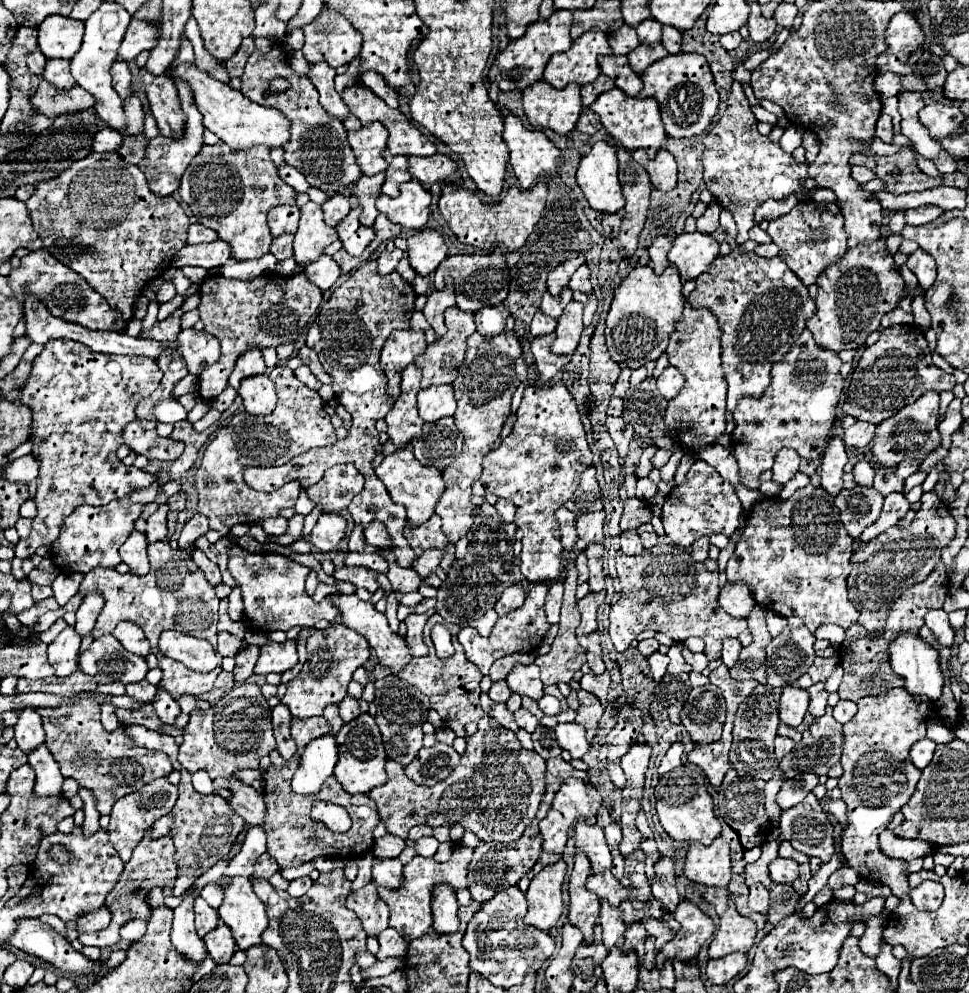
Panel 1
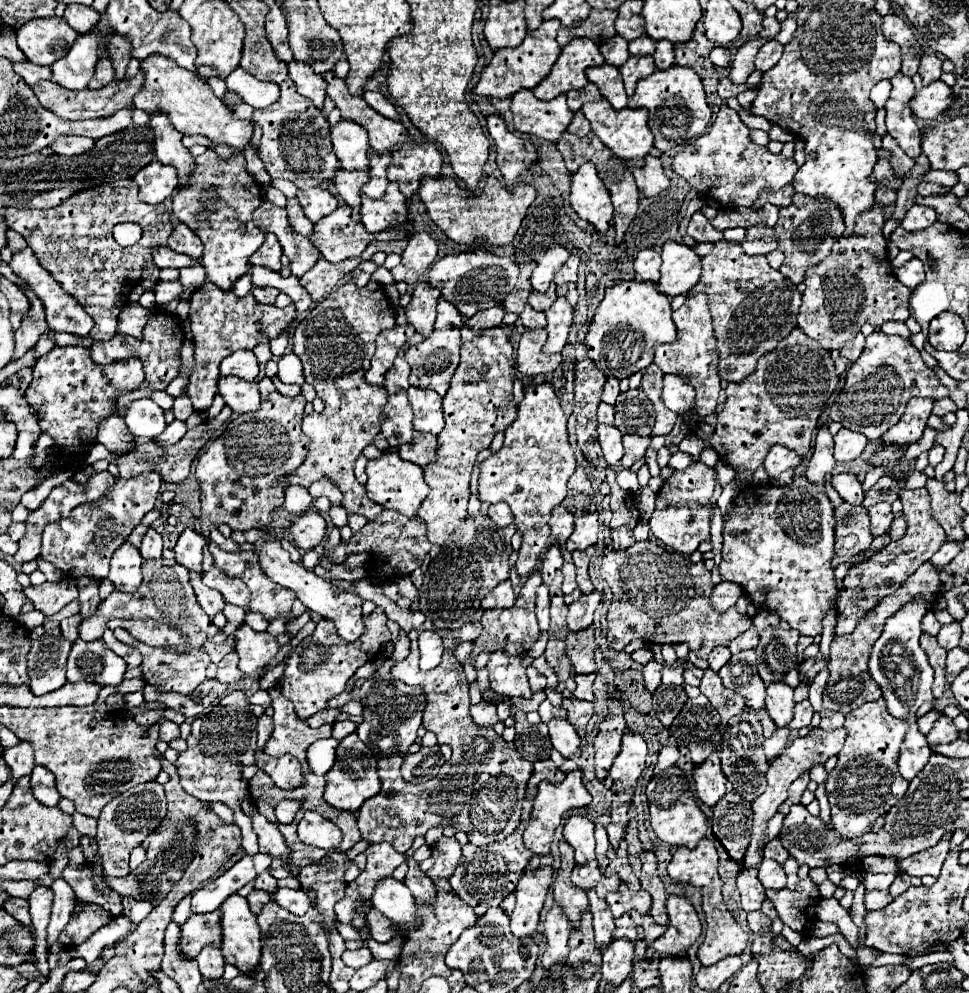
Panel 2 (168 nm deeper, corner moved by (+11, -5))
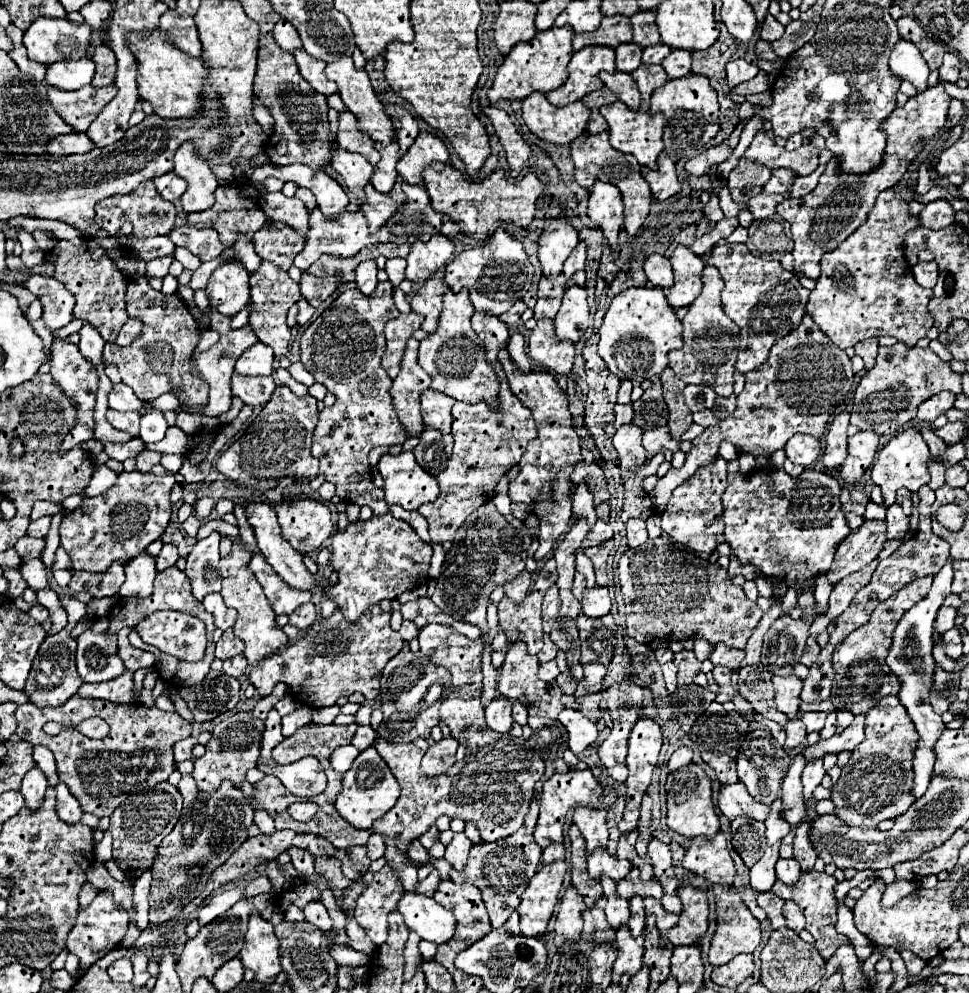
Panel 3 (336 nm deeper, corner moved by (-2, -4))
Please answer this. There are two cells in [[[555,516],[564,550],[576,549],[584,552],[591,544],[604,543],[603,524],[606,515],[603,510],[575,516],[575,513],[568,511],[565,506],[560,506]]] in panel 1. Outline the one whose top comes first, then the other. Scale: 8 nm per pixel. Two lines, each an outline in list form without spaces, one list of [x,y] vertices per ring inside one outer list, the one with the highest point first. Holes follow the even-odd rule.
[[[560,506],[556,510],[555,516],[559,523],[562,547],[564,550],[574,550],[578,536],[575,513],[568,511],[565,506]]]
[[[603,510],[583,513],[576,516],[576,528],[578,532],[577,542],[574,545],[576,550],[584,552],[587,546],[595,543],[604,543],[604,519]]]

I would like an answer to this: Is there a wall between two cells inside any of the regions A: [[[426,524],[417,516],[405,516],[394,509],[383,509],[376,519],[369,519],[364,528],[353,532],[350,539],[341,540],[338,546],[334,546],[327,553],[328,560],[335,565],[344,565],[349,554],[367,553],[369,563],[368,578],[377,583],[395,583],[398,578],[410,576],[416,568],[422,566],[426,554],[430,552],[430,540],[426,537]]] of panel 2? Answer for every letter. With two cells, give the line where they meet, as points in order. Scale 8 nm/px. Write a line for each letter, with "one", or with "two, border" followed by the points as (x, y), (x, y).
A: one

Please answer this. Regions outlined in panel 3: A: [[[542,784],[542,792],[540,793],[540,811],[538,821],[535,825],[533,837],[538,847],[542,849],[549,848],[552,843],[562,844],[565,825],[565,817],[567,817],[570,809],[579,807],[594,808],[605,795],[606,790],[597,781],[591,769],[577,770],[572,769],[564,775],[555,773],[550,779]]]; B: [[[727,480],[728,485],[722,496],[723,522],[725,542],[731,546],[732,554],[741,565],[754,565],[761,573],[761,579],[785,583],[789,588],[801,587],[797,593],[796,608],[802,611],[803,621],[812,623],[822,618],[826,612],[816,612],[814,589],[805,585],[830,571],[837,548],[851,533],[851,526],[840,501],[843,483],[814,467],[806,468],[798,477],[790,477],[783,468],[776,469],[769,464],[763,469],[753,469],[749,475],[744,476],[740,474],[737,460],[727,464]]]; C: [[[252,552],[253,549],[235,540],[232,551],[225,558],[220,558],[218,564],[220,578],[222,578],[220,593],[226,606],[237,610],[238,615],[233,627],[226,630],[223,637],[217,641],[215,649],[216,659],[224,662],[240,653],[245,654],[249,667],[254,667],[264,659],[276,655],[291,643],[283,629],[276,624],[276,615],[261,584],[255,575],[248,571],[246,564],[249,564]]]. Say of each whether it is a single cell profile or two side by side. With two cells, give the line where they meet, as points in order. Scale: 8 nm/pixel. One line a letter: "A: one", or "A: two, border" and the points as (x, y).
A: one
B: one
C: two, border (232, 628), (244, 643), (243, 652)

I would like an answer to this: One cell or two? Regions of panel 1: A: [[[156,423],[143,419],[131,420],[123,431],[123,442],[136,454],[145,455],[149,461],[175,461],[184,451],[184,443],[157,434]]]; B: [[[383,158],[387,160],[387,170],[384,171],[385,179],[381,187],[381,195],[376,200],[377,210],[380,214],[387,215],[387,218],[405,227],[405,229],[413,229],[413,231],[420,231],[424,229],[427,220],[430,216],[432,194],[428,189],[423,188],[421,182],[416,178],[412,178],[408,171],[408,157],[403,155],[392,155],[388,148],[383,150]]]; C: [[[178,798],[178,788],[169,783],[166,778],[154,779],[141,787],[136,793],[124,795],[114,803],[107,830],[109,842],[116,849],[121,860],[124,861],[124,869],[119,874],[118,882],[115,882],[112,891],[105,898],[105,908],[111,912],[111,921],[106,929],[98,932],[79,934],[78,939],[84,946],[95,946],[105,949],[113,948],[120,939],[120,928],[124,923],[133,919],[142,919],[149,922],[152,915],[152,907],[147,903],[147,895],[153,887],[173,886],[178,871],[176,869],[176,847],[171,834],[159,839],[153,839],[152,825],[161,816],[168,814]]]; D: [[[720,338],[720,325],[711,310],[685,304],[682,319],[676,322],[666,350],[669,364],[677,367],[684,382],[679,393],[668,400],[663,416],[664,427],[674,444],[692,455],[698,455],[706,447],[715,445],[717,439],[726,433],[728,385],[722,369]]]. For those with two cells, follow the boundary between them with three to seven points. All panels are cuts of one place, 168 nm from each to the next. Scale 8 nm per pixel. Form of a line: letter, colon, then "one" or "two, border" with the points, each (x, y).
A: one
B: two, border (411, 177), (399, 187), (399, 192), (394, 197), (382, 194)
C: two, border (151, 826), (145, 831), (142, 838), (132, 849), (130, 857), (124, 862)
D: one

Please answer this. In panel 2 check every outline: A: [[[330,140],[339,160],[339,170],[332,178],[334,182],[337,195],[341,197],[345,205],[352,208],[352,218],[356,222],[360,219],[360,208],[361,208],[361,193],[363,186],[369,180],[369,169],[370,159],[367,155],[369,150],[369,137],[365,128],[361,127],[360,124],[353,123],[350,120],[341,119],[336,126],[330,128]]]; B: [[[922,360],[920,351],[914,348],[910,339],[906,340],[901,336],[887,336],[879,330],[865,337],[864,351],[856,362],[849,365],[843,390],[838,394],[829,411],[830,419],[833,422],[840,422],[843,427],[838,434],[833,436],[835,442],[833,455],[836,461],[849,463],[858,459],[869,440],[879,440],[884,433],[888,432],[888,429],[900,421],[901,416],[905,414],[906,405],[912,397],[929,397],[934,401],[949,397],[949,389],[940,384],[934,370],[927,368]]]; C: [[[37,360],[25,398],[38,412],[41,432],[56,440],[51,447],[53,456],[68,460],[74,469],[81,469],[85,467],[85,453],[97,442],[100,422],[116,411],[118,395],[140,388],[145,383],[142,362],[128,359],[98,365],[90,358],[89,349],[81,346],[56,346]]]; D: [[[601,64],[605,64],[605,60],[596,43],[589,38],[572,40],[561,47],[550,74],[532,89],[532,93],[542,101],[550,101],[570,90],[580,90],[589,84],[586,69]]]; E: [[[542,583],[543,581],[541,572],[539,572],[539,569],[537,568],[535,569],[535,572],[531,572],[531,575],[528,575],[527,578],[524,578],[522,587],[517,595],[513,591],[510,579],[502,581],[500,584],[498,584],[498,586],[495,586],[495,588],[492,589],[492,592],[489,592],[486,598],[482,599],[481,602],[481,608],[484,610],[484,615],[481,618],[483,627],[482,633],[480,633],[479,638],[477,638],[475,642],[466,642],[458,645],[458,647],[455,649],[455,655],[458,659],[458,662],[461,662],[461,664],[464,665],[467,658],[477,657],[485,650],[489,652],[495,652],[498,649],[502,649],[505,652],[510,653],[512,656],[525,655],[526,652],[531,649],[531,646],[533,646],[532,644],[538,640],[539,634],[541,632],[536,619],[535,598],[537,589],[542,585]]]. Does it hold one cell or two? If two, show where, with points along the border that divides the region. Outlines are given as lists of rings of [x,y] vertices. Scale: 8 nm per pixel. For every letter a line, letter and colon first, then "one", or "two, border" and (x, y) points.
A: two, border (339, 169), (353, 170), (366, 171)
B: two, border (843, 427), (858, 431), (868, 440)
C: one
D: one
E: two, border (516, 595), (514, 602), (508, 608), (489, 608), (484, 610)

